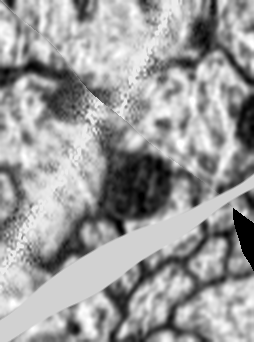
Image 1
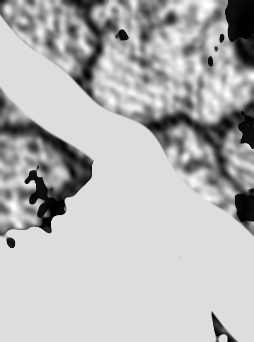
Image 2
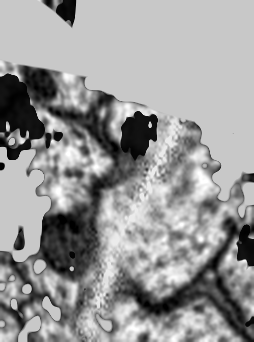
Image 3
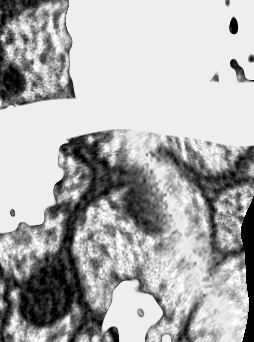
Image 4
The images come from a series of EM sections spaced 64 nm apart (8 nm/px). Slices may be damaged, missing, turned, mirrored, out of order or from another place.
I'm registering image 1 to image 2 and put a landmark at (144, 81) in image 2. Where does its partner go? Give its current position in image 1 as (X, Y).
(89, 40)

